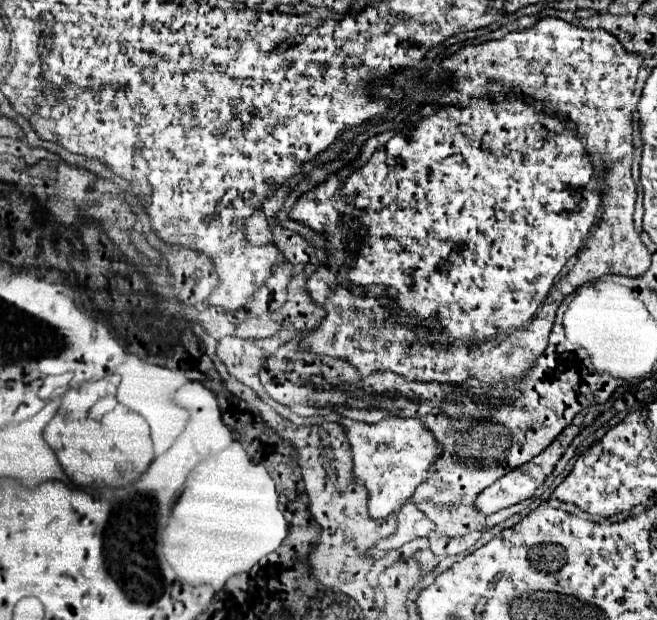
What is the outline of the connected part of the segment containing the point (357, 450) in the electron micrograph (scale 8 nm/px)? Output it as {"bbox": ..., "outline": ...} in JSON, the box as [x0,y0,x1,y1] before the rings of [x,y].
{"bbox":[340,416,444,518],"outline":[[[386,416],[378,424],[366,422],[340,422],[346,428],[348,442],[354,458],[354,478],[368,488],[370,516],[386,518],[398,510],[428,478],[432,464],[444,454],[444,446],[434,438],[428,426],[420,418]]]}

